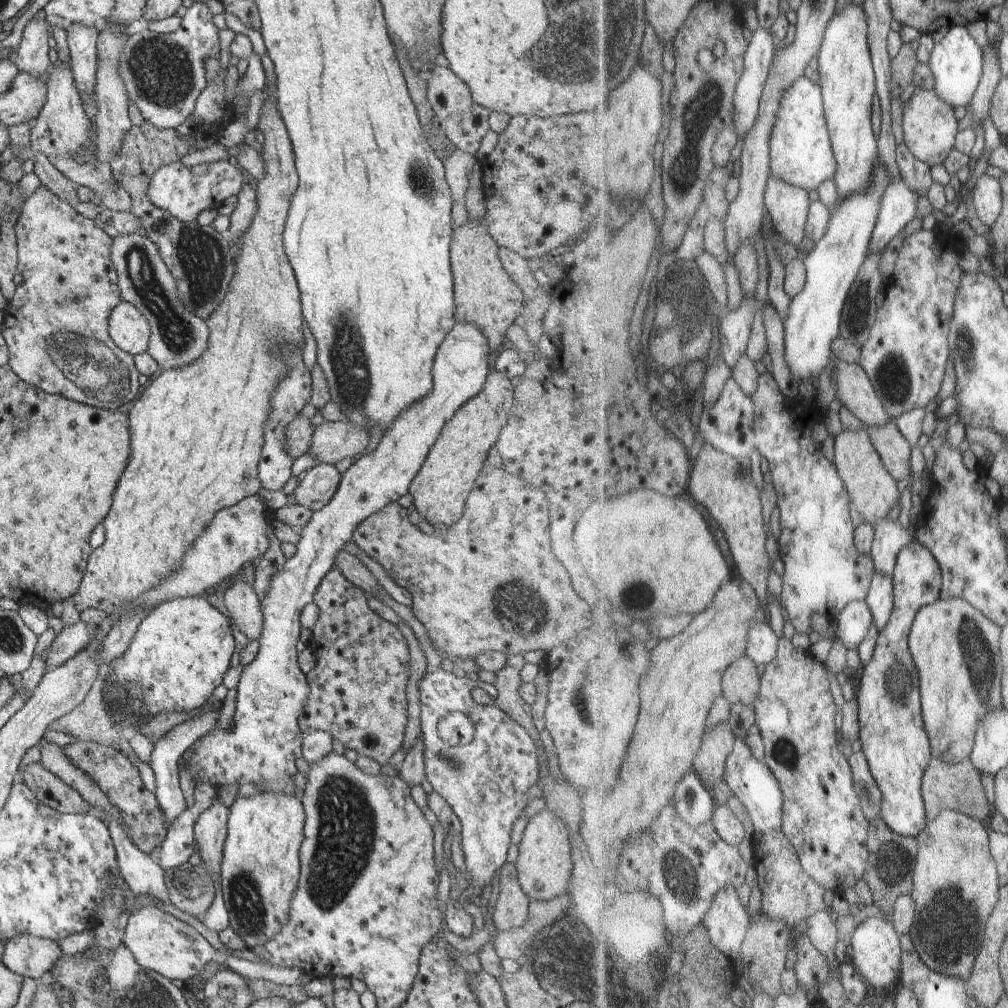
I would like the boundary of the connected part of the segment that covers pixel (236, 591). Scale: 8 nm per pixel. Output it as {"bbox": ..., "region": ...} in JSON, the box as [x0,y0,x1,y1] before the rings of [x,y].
{"bbox":[225,576,263,640],"region":[[[240,576],[235,577],[225,590],[225,605],[249,640],[258,640],[263,629],[263,612],[253,586]]]}

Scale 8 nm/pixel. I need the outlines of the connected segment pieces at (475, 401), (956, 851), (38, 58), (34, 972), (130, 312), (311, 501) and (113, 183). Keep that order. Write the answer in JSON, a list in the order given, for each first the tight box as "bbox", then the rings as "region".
[{"bbox":[409,368,513,527],"region":[[[492,368],[481,391],[476,396],[470,397],[464,404],[461,404],[454,416],[446,421],[409,488],[416,510],[427,521],[432,524],[443,522],[447,527],[450,527],[461,519],[467,496],[471,492],[480,471],[485,466],[486,452],[496,446],[496,442],[501,436],[504,424],[509,416],[510,407],[513,406],[513,398],[512,380],[506,378],[496,368]]]},{"bbox":[910,809,1004,980],"region":[[[950,809],[919,836],[921,853],[915,874],[916,890],[913,892],[919,904],[919,913],[910,935],[926,964],[939,973],[970,980],[982,955],[988,922],[997,911],[1004,888],[1001,868],[993,853],[992,835],[979,817],[970,816],[959,809]]]},{"bbox":[13,17,50,79],"region":[[[33,17],[29,20],[24,26],[18,51],[13,58],[21,71],[28,71],[37,79],[46,78],[46,72],[50,71],[48,27],[45,19]]]},{"bbox":[2,933,62,981],"region":[[[24,933],[4,941],[2,962],[11,971],[39,981],[42,974],[51,970],[62,954],[55,940]]]},{"bbox":[107,300,151,356],"region":[[[121,300],[111,310],[107,325],[112,342],[120,350],[132,356],[147,352],[151,328],[133,304]]]},{"bbox":[290,463,341,513],"region":[[[320,463],[319,465],[308,469],[300,477],[296,490],[290,498],[290,502],[296,505],[308,507],[314,513],[325,507],[339,487],[341,475],[338,469],[330,463]]]},{"bbox":[49,158,132,211],"region":[[[49,158],[49,162],[77,186],[93,190],[99,204],[111,211],[132,211],[130,193],[113,178],[111,164],[97,159],[80,164],[73,158]]]}]

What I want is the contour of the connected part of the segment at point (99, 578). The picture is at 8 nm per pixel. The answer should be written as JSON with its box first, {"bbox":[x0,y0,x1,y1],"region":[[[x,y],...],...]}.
{"bbox":[73,87,305,615],"region":[[[267,87],[264,88],[264,95],[266,96],[266,99],[261,107],[260,111],[260,118],[259,123],[257,124],[257,127],[260,128],[260,130],[264,134],[264,143],[263,143],[263,149],[260,154],[260,156],[263,158],[264,165],[264,178],[262,178],[261,181],[258,181],[254,184],[255,187],[255,193],[257,196],[257,203],[258,203],[258,210],[256,213],[256,216],[252,219],[252,224],[248,227],[248,230],[244,233],[244,236],[239,241],[239,247],[240,252],[239,255],[236,257],[236,260],[234,260],[234,271],[231,283],[230,283],[230,290],[228,290],[228,294],[226,294],[226,298],[224,298],[224,302],[210,314],[210,318],[207,318],[206,324],[209,328],[209,339],[208,339],[208,346],[207,349],[204,351],[204,354],[200,355],[200,358],[198,360],[195,360],[193,363],[190,363],[189,365],[186,365],[185,367],[180,367],[178,369],[170,369],[167,371],[163,371],[158,378],[156,378],[150,386],[146,389],[142,389],[140,394],[137,396],[137,398],[134,400],[132,405],[128,407],[127,413],[129,416],[128,422],[129,422],[129,435],[130,435],[130,456],[126,465],[126,468],[122,471],[122,476],[118,479],[116,488],[114,489],[112,498],[112,506],[109,510],[109,513],[106,515],[106,518],[103,520],[103,526],[105,528],[105,540],[104,543],[101,544],[101,546],[95,548],[90,552],[89,561],[87,562],[87,569],[85,570],[83,579],[81,580],[79,589],[75,592],[75,595],[73,596],[73,600],[75,602],[75,607],[80,614],[82,612],[86,612],[90,609],[94,609],[97,611],[102,611],[103,613],[106,613],[107,615],[116,615],[119,611],[121,611],[124,607],[129,605],[130,603],[133,603],[141,594],[144,594],[146,591],[149,591],[151,588],[157,587],[159,584],[162,584],[162,581],[164,579],[167,579],[171,573],[174,571],[177,571],[181,567],[181,562],[183,561],[183,556],[186,554],[186,551],[194,544],[194,541],[204,532],[204,529],[206,528],[206,525],[214,518],[214,515],[223,508],[234,506],[235,504],[238,504],[241,500],[244,500],[246,497],[256,495],[258,492],[260,492],[260,488],[262,488],[262,483],[260,482],[259,476],[258,476],[258,463],[261,459],[261,450],[263,447],[263,436],[264,436],[264,427],[266,419],[268,418],[268,415],[271,413],[271,405],[269,404],[269,400],[271,397],[271,392],[275,389],[275,386],[277,385],[277,382],[286,374],[289,373],[289,363],[286,363],[285,356],[286,354],[283,352],[283,350],[280,350],[278,352],[278,342],[294,342],[292,346],[288,346],[288,349],[291,349],[292,347],[300,347],[302,350],[304,348],[305,340],[304,336],[302,336],[302,310],[300,310],[300,292],[298,292],[298,284],[296,284],[296,278],[294,278],[294,271],[292,268],[292,265],[290,264],[290,261],[288,260],[284,245],[283,245],[283,232],[285,231],[285,222],[288,216],[289,206],[291,205],[292,197],[294,196],[294,193],[296,192],[297,186],[299,185],[299,174],[297,173],[296,167],[295,167],[295,158],[294,158],[294,151],[293,146],[291,143],[291,140],[289,139],[289,134],[287,133],[287,128],[285,127],[285,124],[283,123],[282,117],[279,115],[276,102],[272,103],[272,98],[270,98],[267,95]]]}

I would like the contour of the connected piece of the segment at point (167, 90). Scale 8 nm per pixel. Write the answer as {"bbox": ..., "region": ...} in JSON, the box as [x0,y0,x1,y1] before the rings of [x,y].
{"bbox":[119,3,220,131],"region":[[[194,3],[187,8],[186,14],[181,18],[180,28],[176,32],[160,34],[146,29],[128,37],[119,58],[119,73],[124,81],[129,100],[135,102],[144,121],[151,122],[159,129],[176,131],[176,128],[191,116],[196,99],[206,86],[206,61],[220,57],[219,29],[212,23],[213,16],[206,4]]]}

